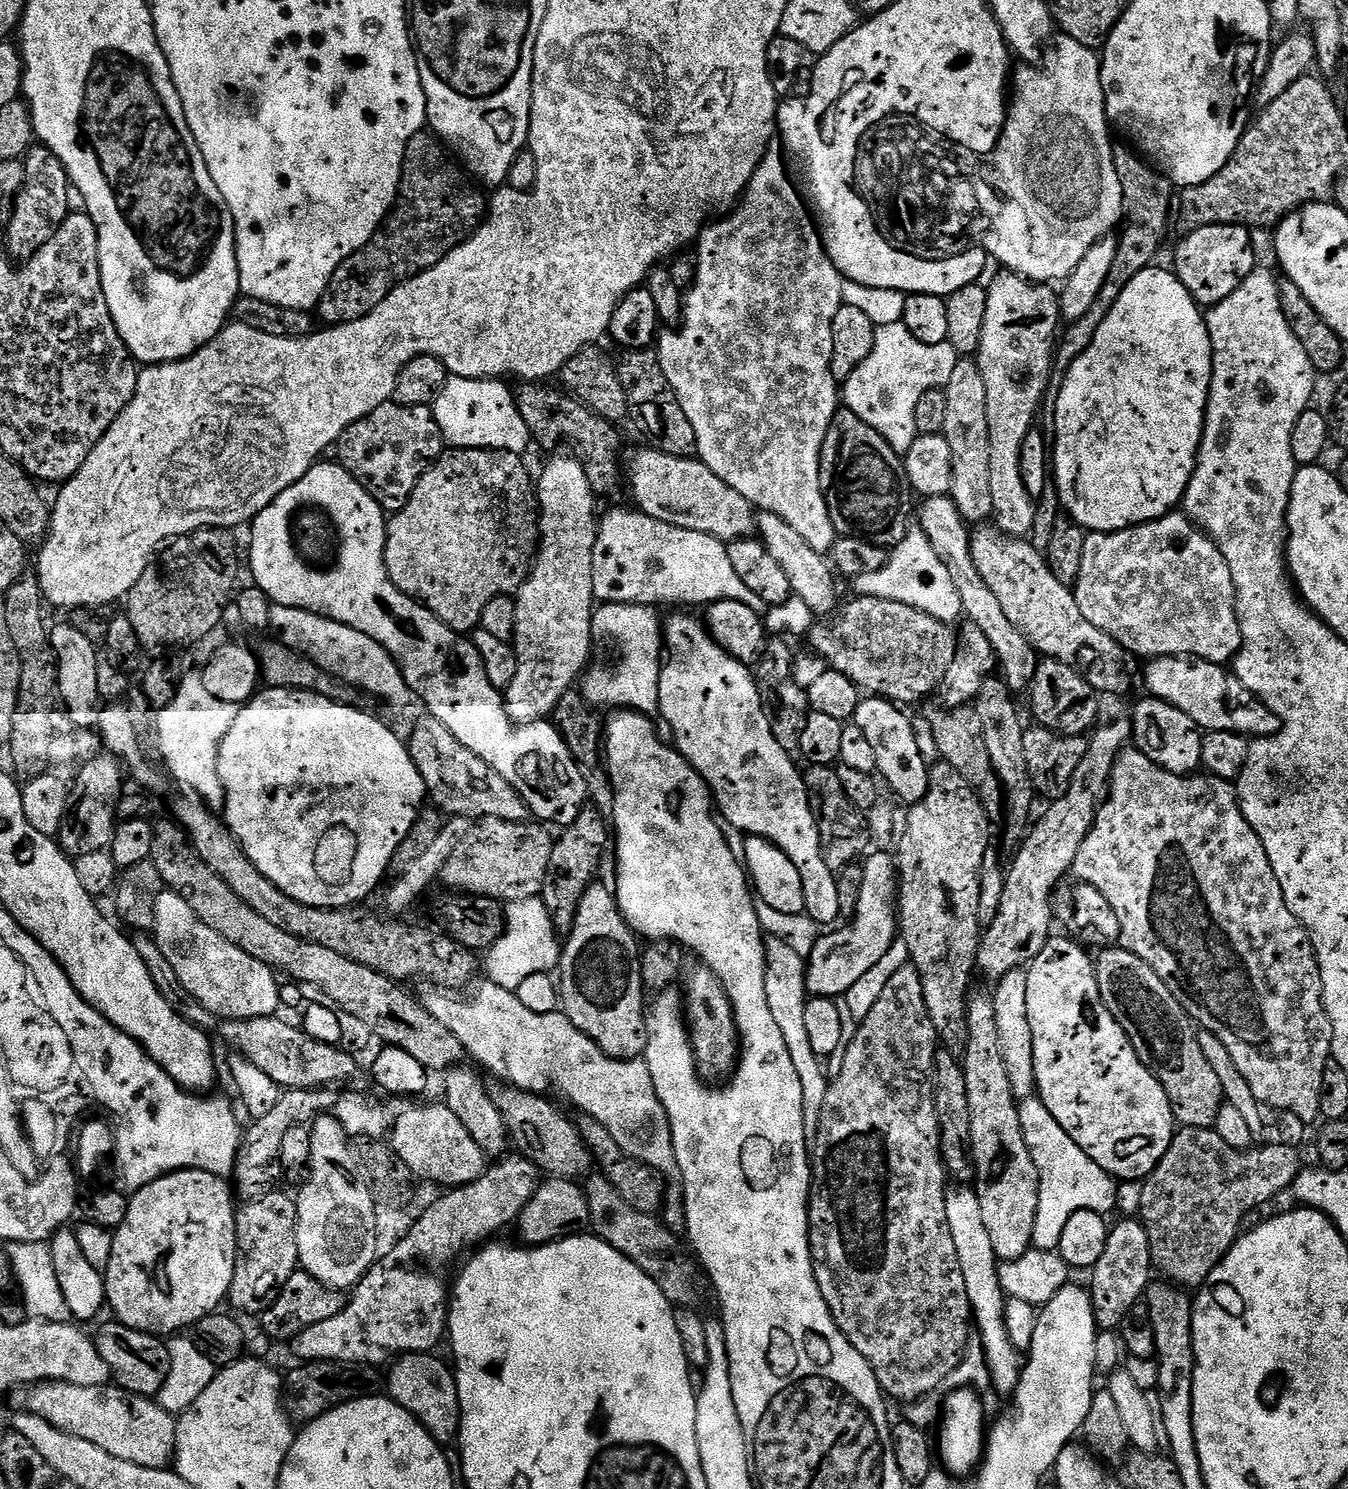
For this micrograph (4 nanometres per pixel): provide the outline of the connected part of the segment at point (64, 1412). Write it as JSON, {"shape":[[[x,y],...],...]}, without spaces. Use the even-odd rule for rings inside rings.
{"shape":[[[41,1380],[38,1384],[26,1384],[13,1388],[10,1393],[13,1409],[16,1412],[38,1414],[50,1422],[50,1426],[58,1426],[66,1434],[74,1434],[74,1438],[83,1438],[85,1442],[94,1442],[106,1450],[106,1454],[114,1454],[114,1458],[122,1458],[122,1462],[134,1462],[134,1466],[147,1468],[168,1468],[176,1455],[176,1422],[177,1417],[167,1412],[159,1402],[147,1396],[135,1396],[124,1388],[99,1384],[98,1386],[74,1386],[68,1382],[57,1380]]]}

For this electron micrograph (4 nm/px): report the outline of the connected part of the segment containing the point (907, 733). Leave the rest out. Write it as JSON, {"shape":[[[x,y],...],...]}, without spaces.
{"shape":[[[869,695],[861,699],[857,706],[854,722],[874,750],[874,762],[879,779],[904,803],[911,806],[920,801],[928,789],[929,761],[924,761],[924,752],[920,749],[920,740],[916,737],[916,728],[901,705],[885,700],[882,696]]]}

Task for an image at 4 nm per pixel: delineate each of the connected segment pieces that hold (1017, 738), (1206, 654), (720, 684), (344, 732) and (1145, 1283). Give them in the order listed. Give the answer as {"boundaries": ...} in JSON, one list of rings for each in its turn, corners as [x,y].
{"boundaries":[[[[993,676],[982,684],[982,690],[974,701],[974,707],[985,731],[986,750],[989,751],[991,765],[998,774],[1005,795],[1006,816],[1008,812],[1009,820],[1006,836],[1010,841],[1017,843],[1025,835],[1026,818],[1030,814],[1034,798],[1036,799],[1036,791],[1030,778],[1029,766],[1026,764],[1025,746],[1022,741],[1026,726],[1022,724],[1013,699],[1015,697],[1008,684],[1001,677]]],[[[1173,510],[1167,516],[1152,520],[1149,524],[1140,524],[1136,528],[1127,528],[1121,532],[1088,532],[1086,550],[1082,550],[1082,570],[1076,579],[1074,591],[1078,606],[1082,610],[1082,614],[1086,614],[1088,621],[1094,622],[1094,626],[1098,626],[1098,630],[1110,634],[1110,638],[1117,640],[1124,647],[1125,653],[1131,655],[1133,652],[1136,656],[1144,656],[1143,658],[1182,656],[1209,660],[1224,666],[1227,665],[1227,660],[1228,663],[1235,661],[1244,644],[1236,613],[1236,587],[1230,566],[1226,562],[1226,558],[1222,558],[1222,550],[1218,550],[1218,546],[1208,537],[1207,532],[1194,526],[1192,521],[1180,510]]],[[[672,616],[666,620],[662,628],[662,640],[666,645],[666,659],[660,669],[658,686],[659,719],[668,723],[672,731],[671,743],[706,781],[721,817],[724,815],[743,834],[766,837],[784,851],[794,866],[798,866],[798,874],[802,874],[802,890],[806,894],[806,915],[818,925],[835,925],[841,919],[836,873],[826,866],[822,858],[818,826],[812,805],[808,802],[808,788],[804,784],[801,769],[796,769],[792,761],[795,759],[782,750],[782,746],[778,746],[778,738],[774,738],[772,719],[764,708],[753,669],[738,662],[720,647],[707,627],[692,616]]],[[[265,687],[257,691],[256,695],[237,711],[234,726],[230,726],[218,754],[218,774],[224,787],[222,816],[228,829],[244,847],[244,853],[250,858],[250,862],[254,862],[254,866],[258,866],[262,875],[270,878],[270,882],[274,882],[278,890],[306,906],[350,908],[367,901],[364,899],[379,886],[380,879],[386,876],[388,864],[394,858],[402,838],[410,834],[417,816],[426,804],[422,774],[418,774],[410,758],[407,743],[401,737],[399,740],[378,717],[371,716],[362,709],[360,706],[339,704],[318,694]]],[[[1124,1218],[1121,1221],[1121,1224],[1111,1225],[1106,1250],[1102,1250],[1102,1258],[1098,1258],[1098,1262],[1090,1269],[1094,1318],[1096,1327],[1100,1330],[1119,1329],[1122,1318],[1126,1318],[1133,1306],[1145,1299],[1154,1276],[1150,1241],[1144,1225],[1136,1218]]]]}

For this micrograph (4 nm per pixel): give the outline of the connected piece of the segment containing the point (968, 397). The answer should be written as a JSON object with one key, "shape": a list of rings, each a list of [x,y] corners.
{"shape":[[[957,359],[954,374],[950,374],[950,382],[945,384],[943,392],[946,394],[946,426],[943,436],[950,442],[950,454],[954,466],[952,479],[952,501],[958,506],[962,518],[972,526],[980,526],[992,520],[994,501],[990,490],[990,426],[986,418],[986,382],[982,382],[980,367],[975,359]]]}

